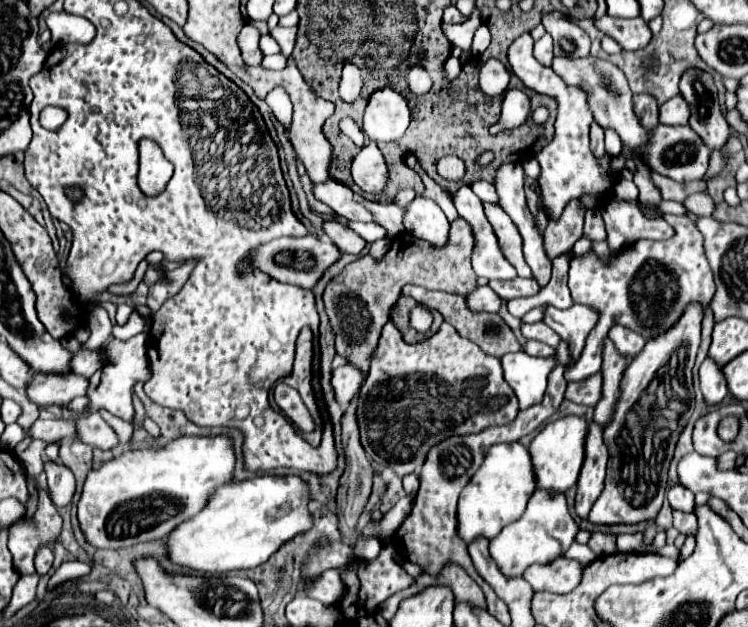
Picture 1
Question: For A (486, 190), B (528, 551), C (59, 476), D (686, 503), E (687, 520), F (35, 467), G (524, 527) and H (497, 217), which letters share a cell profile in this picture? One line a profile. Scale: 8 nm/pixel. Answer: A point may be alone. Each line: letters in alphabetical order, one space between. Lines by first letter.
A
B G
C
D
E
F
H

